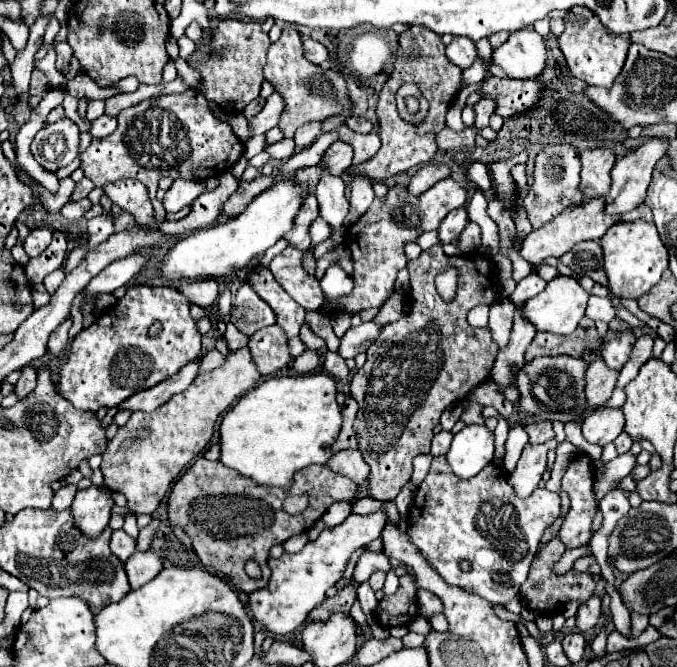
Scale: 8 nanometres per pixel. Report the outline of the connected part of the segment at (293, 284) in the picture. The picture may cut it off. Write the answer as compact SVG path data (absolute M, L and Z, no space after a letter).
M289 245L271 261L269 271L305 311L321 311L325 307L325 295L321 291L319 279L309 275L309 271L303 267L303 257L305 251Z

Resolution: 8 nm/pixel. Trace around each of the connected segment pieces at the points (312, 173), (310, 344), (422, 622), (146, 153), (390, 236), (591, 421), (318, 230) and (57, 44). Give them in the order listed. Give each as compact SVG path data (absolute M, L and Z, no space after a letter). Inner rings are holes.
M315 165L315 167L307 167L307 169L299 169L297 173L295 173L295 177L301 181L301 183L307 183L307 193L305 195L309 195L309 193L313 193L313 189L315 189L315 185L317 185L317 179L321 177L321 167L319 165Z
M307 325L301 327L301 333L299 333L299 339L303 341L305 349L313 349L313 351L321 351L325 347L325 341L321 337L317 337Z
M418 615L412 623L408 625L408 630L422 635L427 635L432 629L432 626L428 620Z
M197 89L145 99L133 107L123 109L117 115L117 121L119 125L111 135L91 141L87 151L81 155L81 169L85 171L85 177L95 183L95 187L103 187L125 177L135 177L145 183L153 203L155 223L137 225L137 221L127 211L121 211L117 217L113 217L115 233L137 231L139 227L145 227L147 231L159 231L159 225L165 221L165 209L155 197L159 179L217 177L227 173L245 151L243 141L235 137L231 127L211 115L207 99Z
M443 179L421 195L411 195L407 189L395 185L383 201L375 197L373 205L345 233L345 247L349 247L353 259L351 277L355 287L349 295L337 299L331 311L355 315L369 307L381 307L393 293L397 273L407 265L407 255L403 251L405 243L417 241L421 233L437 229L449 211L459 209L465 203L467 191L453 179Z
M597 407L581 423L585 439L601 447L611 443L623 431L623 425L625 417L619 407Z
M317 217L315 221L313 221L313 225L311 225L311 237L313 237L313 247L317 245L317 241L321 241L323 237L329 237L329 233L331 233L331 229L329 229L331 225L325 221L325 219L321 219L321 217Z
M53 41L51 43L51 47L55 49L55 53L57 53L57 69L61 71L67 63L69 63L69 59L71 59L71 47L65 43L65 41Z

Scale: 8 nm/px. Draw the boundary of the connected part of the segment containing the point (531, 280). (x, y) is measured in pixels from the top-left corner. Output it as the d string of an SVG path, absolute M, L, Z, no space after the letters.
M531 273L529 277L525 277L523 281L517 283L511 299L513 299L513 301L527 301L527 299L535 297L537 293L541 293L541 291L545 289L545 285L547 285L547 283L545 283L537 273Z

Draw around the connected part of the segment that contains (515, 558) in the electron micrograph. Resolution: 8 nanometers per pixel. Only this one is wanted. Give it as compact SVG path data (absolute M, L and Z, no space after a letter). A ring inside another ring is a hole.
M439 455L433 459L431 469L417 489L409 517L407 535L429 565L445 579L445 583L471 591L493 605L505 605L517 597L521 583L527 579L535 549L547 525L559 517L561 497L547 489L535 489L529 497L519 499L513 485L507 481L507 471L501 465L485 465L481 473L471 479L457 479L447 465L447 457Z

